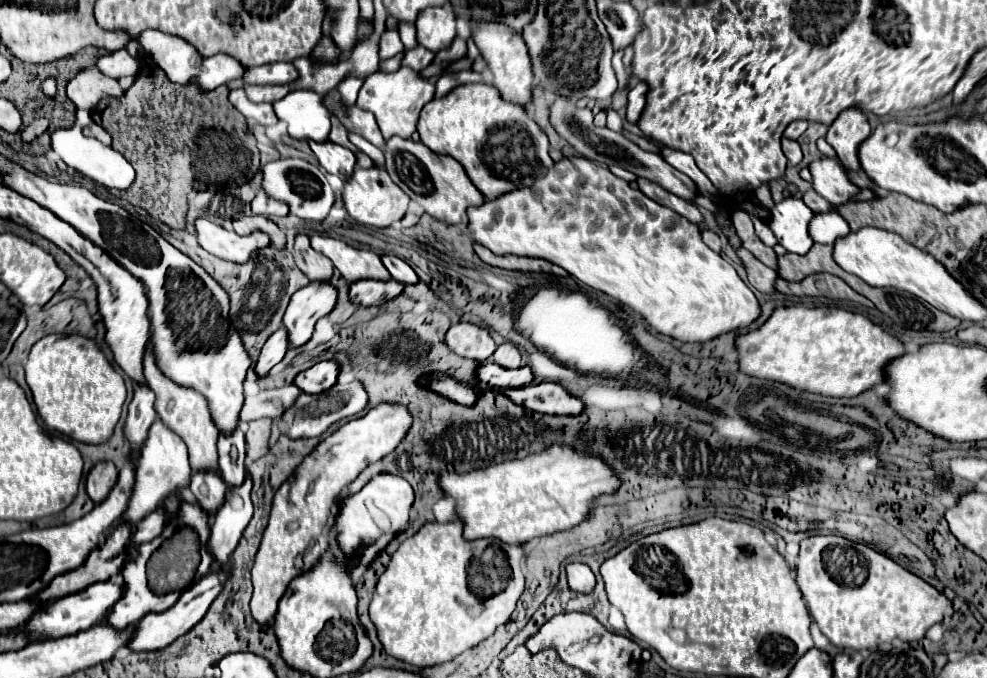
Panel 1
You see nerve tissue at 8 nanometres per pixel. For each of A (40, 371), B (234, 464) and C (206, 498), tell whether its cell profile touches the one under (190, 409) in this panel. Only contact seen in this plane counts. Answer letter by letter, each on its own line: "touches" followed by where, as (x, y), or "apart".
A: apart
B: touches (217, 452)
C: touches (205, 470)

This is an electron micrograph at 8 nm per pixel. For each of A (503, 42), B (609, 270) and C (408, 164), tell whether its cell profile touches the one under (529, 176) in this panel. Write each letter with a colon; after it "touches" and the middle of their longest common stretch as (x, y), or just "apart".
A: touches (502, 95)
B: touches (522, 187)
C: touches (459, 163)

